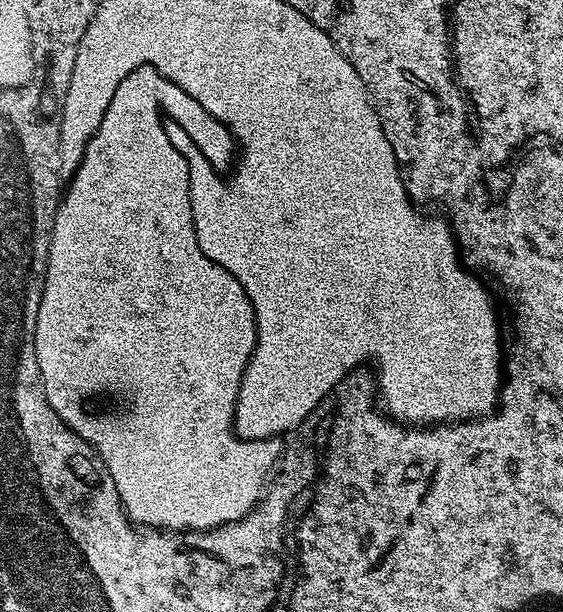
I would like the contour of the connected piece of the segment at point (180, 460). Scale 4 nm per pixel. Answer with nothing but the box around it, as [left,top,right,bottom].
[36,63,283,531]

